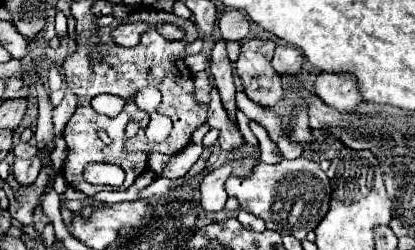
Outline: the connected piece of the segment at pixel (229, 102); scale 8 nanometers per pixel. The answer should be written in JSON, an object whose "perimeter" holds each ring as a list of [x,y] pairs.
{"perimeter":[[[217,41],[211,51],[211,75],[215,81],[215,87],[223,99],[223,105],[229,113],[229,117],[235,121],[235,85],[233,85],[233,67],[227,57],[225,41]]]}

